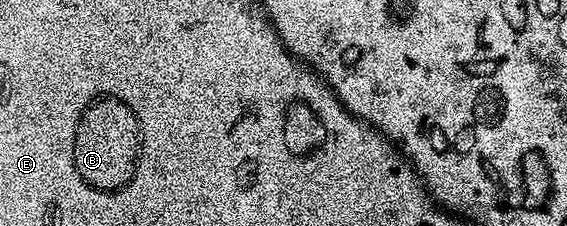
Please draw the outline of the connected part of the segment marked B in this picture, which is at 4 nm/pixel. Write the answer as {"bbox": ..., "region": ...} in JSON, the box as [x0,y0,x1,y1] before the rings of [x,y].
{"bbox":[68,90,144,194],"region":[[[96,90],[76,110],[76,122],[68,130],[68,182],[76,178],[76,186],[84,186],[92,194],[124,194],[140,178],[140,162],[144,162],[144,118],[136,114],[136,106],[128,98]]]}

